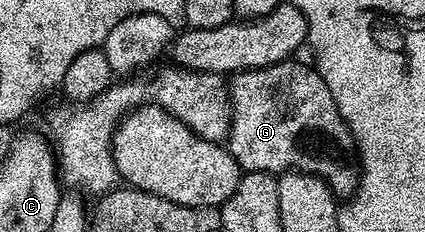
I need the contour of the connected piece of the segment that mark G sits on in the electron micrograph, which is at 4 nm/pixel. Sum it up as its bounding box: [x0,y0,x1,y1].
[226,59,360,199]

